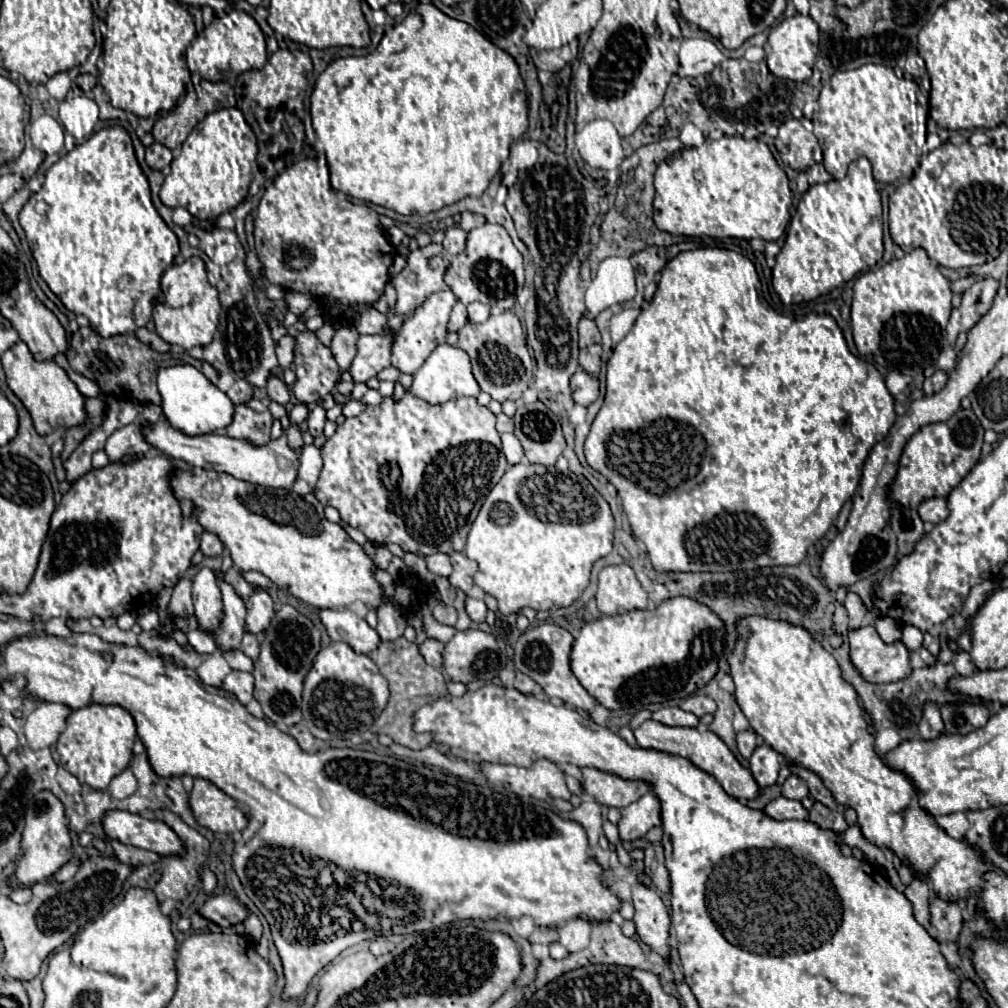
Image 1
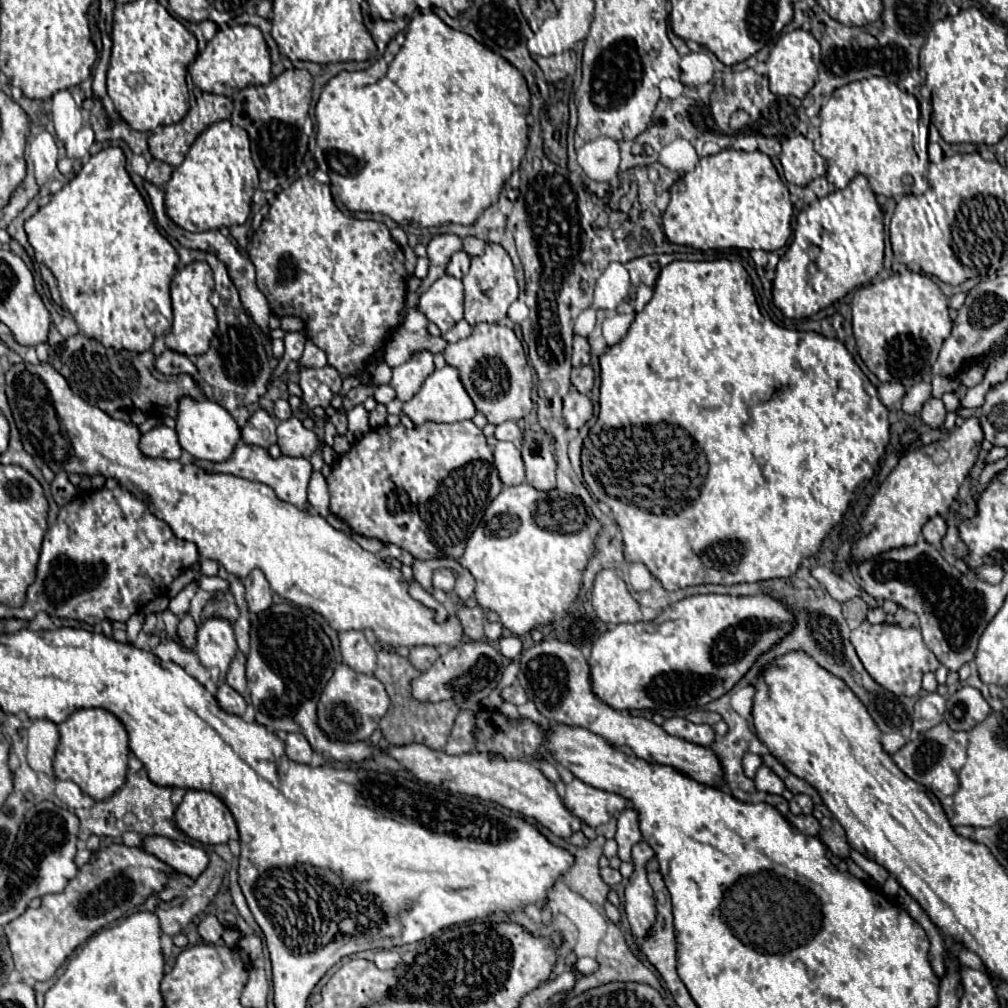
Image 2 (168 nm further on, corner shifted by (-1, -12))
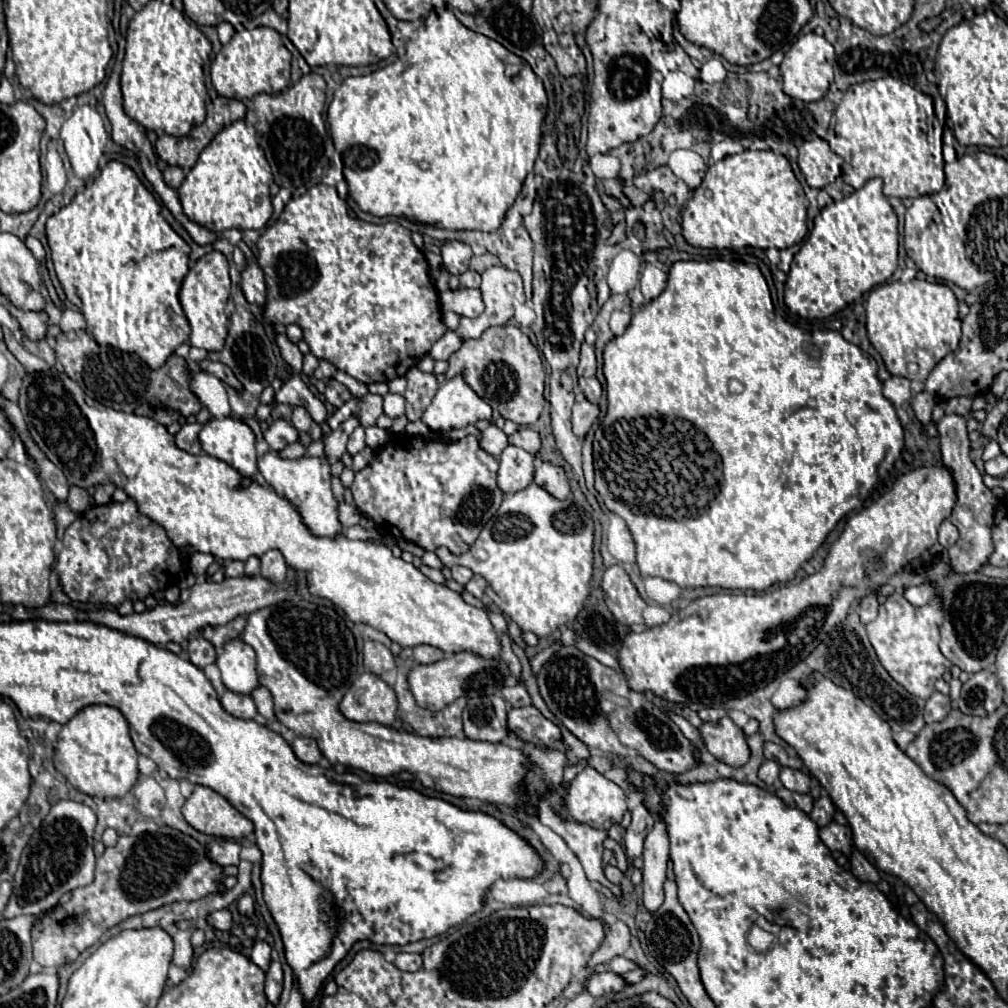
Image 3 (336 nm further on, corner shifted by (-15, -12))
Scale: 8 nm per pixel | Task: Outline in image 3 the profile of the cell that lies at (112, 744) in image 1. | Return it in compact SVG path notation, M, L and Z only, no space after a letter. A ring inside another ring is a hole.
M109 705L83 707L71 721L63 725L53 763L75 789L101 799L125 797L139 777L137 751L129 737L127 719L119 709Z

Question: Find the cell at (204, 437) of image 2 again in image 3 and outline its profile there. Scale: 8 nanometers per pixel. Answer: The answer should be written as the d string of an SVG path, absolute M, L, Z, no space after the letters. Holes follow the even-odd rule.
M231 417L209 419L199 435L207 455L231 465L243 477L243 485L251 485L257 473L257 453L253 431Z

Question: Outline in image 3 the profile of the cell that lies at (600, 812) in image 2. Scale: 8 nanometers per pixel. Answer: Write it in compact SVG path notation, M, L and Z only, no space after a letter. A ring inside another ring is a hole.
M585 767L573 781L571 787L563 799L567 811L569 811L569 819L577 821L577 823L585 823L593 829L609 829L611 825L619 823L623 813L627 811L627 795L625 791L615 785L613 781L609 781L607 777L603 777L599 771L595 771L593 767Z

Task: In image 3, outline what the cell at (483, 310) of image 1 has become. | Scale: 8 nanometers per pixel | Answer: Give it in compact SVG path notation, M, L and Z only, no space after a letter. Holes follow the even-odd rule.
M447 331L429 351L429 355L433 357L433 361L447 361L451 353L455 353L455 349L461 347L461 337L455 331Z

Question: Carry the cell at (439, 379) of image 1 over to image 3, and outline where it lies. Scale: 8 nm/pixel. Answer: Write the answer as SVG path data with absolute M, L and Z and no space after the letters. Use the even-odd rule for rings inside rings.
M459 375L437 389L433 403L423 413L423 423L443 433L475 425L481 419L491 419L491 407Z

